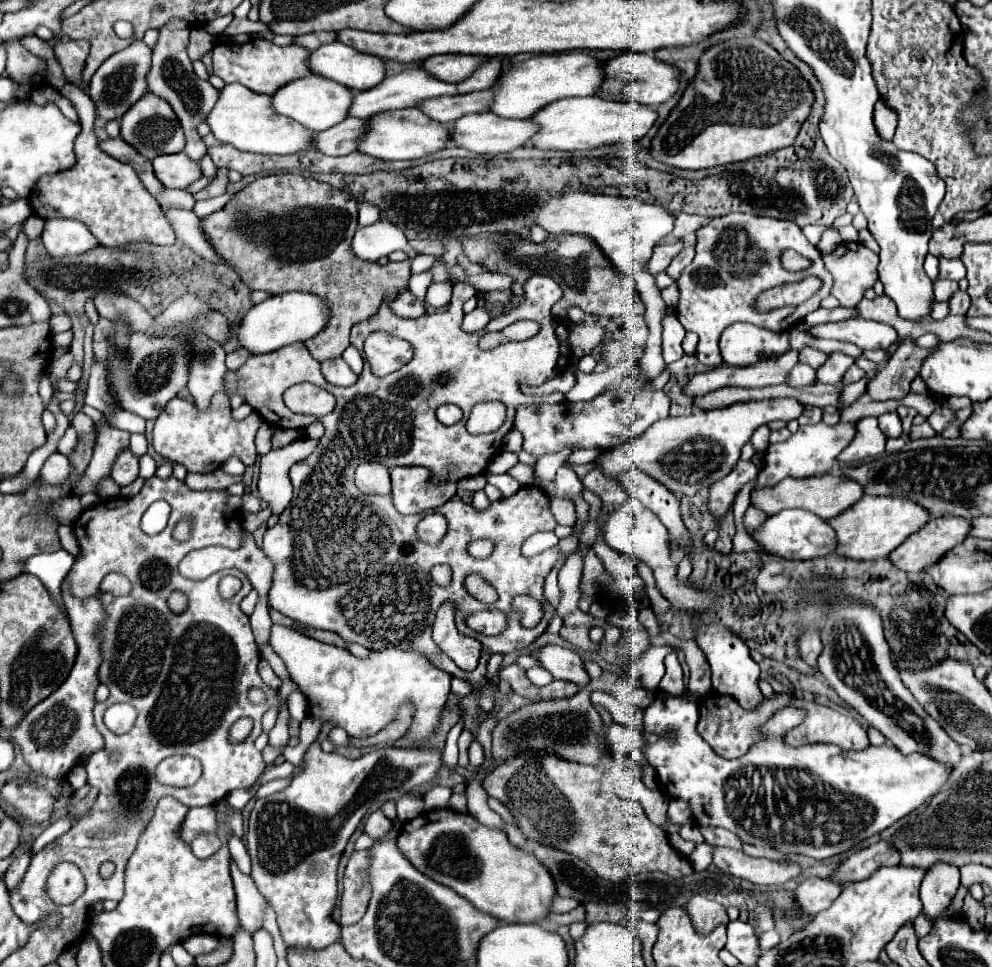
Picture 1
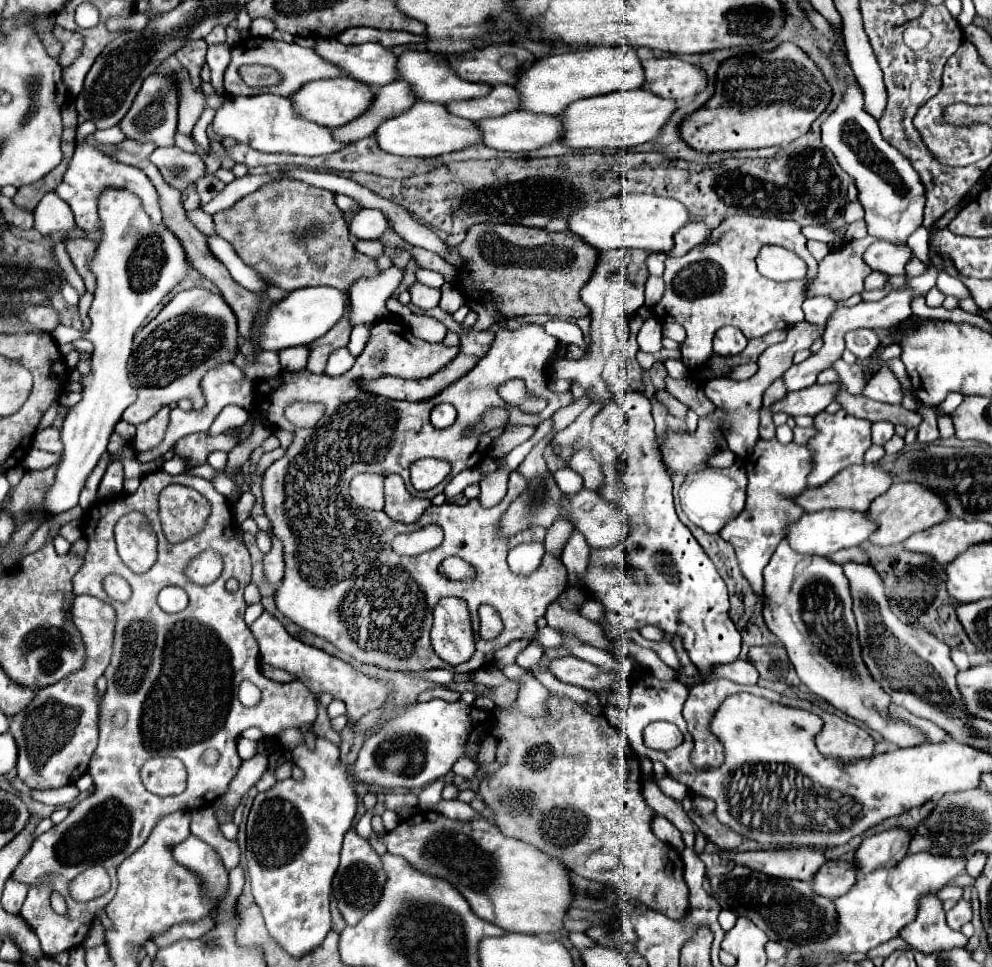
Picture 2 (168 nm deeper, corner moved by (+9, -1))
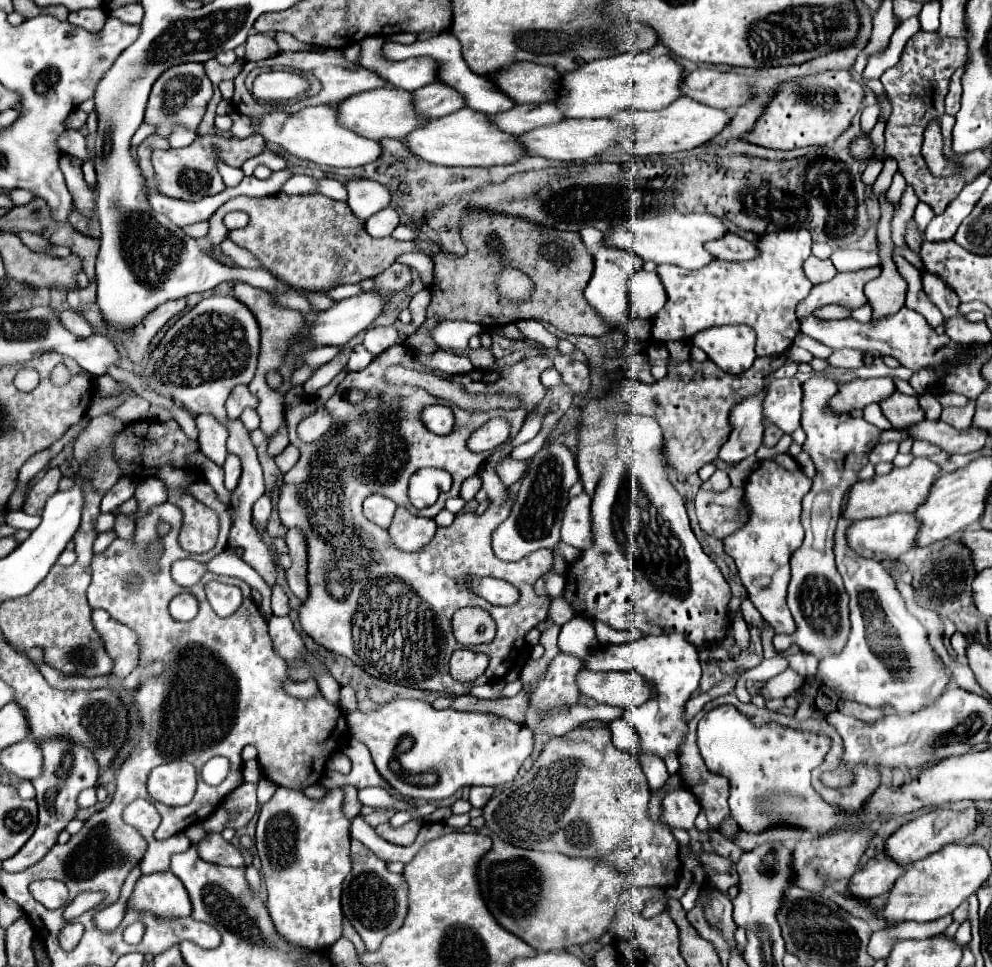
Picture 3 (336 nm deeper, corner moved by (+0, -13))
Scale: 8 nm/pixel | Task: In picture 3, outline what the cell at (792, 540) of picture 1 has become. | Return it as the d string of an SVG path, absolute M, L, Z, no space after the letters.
M894 513L880 519L854 521L846 529L846 543L866 559L896 559L914 547L918 519L914 513Z

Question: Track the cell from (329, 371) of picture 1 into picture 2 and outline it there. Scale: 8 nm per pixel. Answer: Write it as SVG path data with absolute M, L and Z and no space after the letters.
M341 347L331 353L327 367L325 367L325 373L327 375L343 375L345 371L349 371L353 367L353 363L355 363L355 357L349 353L347 347Z

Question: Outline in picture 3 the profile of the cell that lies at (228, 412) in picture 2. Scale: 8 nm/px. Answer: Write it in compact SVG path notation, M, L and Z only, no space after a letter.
M246 409L242 415L240 415L240 421L248 427L248 431L254 431L254 429L258 429L258 423L260 423L260 419L258 419L258 413L254 411L254 409Z

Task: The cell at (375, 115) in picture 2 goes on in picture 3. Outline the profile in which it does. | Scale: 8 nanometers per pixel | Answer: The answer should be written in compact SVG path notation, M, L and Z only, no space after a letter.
M436 81L436 83L430 83L430 85L414 91L412 105L414 105L416 115L420 119L428 121L428 119L444 117L444 115L450 115L450 113L462 109L464 101L452 87Z

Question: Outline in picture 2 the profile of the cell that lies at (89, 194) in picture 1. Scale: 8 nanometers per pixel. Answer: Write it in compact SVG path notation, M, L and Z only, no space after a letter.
M83 143L75 149L75 155L63 175L63 181L59 183L59 187L55 189L57 195L71 207L73 215L75 215L75 223L85 229L85 231L97 231L99 229L99 219L97 219L97 195L101 195L101 189L105 187L125 187L129 191L133 191L135 195L141 197L145 211L151 215L151 219L155 223L161 223L161 207L159 207L159 197L157 191L153 187L153 183L149 181L149 177L131 165L119 163L107 155L103 155L99 149L91 147L89 143Z

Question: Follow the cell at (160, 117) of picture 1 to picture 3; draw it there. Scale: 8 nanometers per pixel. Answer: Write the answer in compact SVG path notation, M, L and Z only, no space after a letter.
M182 63L170 67L166 73L158 77L158 81L152 87L144 123L156 125L156 135L162 135L166 139L172 135L172 129L176 125L184 125L186 129L196 131L210 99L212 99L212 83L204 73L202 63Z

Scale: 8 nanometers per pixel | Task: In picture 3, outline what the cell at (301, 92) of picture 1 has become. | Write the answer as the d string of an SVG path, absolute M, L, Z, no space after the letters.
M382 87L382 89L374 89L374 91L364 91L358 95L352 95L348 99L344 99L344 103L334 105L334 111L338 111L338 123L342 123L342 127L380 141L380 139L402 139L404 135L408 135L410 131L414 131L416 127L420 127L424 121L418 119L414 115L412 109L412 93L408 91L398 91L394 87Z

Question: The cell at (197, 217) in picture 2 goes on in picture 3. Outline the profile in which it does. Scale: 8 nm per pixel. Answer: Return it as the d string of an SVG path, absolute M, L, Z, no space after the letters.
M228 237L222 241L222 253L228 255L238 267L260 267L260 263L242 247L238 247L236 243L232 243Z

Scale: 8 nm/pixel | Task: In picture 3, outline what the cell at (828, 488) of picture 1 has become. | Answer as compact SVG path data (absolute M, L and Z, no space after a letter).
M916 457L908 467L892 469L888 475L876 475L872 479L858 481L850 489L846 509L842 511L842 515L846 515L846 519L850 521L858 521L868 517L886 517L898 511L916 511L916 507L926 499L928 489L938 471L940 467L934 465L932 461Z

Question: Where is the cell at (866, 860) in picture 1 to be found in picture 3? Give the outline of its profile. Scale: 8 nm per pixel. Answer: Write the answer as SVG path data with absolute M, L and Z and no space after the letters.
M936 809L926 815L920 815L914 821L902 825L894 835L890 835L890 839L886 841L884 853L890 855L890 859L894 859L894 863L906 867L906 865L942 849L944 845L966 837L974 829L974 815L976 815L974 809L966 809L962 813L956 813L950 809Z

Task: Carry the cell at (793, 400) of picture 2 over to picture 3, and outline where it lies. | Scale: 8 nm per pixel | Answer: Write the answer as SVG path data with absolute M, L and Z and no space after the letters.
M890 377L856 379L852 383L840 385L838 393L828 403L828 411L832 415L850 413L854 409L864 409L868 403L878 403L892 393L894 393L894 383Z

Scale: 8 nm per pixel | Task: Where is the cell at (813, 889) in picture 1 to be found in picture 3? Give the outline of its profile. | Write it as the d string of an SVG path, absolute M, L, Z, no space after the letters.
M878 853L872 857L860 871L852 875L846 891L854 895L854 899L874 899L878 895L888 893L892 883L904 873L904 867L898 867L886 855Z

